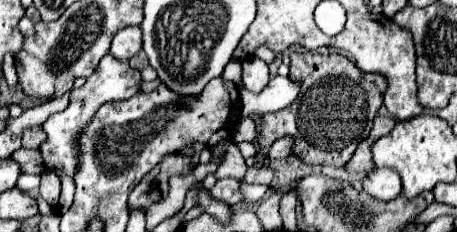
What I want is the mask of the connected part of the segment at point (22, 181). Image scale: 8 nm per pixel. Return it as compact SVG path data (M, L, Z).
M22 174L16 184L16 187L22 191L36 191L40 186L40 175Z

